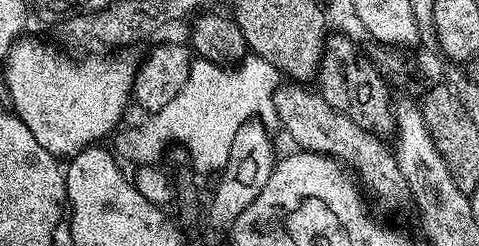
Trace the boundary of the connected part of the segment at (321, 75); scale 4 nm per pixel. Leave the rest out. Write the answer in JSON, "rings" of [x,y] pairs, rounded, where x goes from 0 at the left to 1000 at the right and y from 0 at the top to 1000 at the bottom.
{"rings":[[[687,142],[676,167],[676,211],[668,224],[668,268],[660,280],[658,337],[668,337],[664,386],[756,528],[783,537],[802,561],[823,520],[823,407],[810,394],[812,346],[789,301],[772,252],[766,207],[749,195],[727,146]]]}

